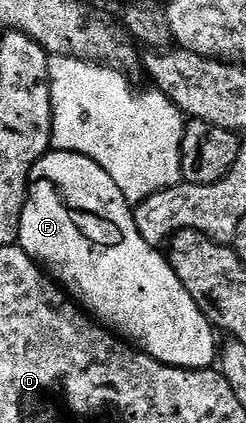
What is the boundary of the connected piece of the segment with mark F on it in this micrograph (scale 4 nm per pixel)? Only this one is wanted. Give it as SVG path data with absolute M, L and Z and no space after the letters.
M56 150L46 152L45 157L33 167L29 175L29 196L25 199L25 209L21 215L19 247L32 260L38 261L45 266L50 264L54 268L54 272L51 272L52 279L70 297L76 298L80 307L96 323L108 328L110 332L116 334L120 339L132 344L134 348L146 352L148 356L155 358L161 364L171 365L172 368L204 368L209 370L214 367L215 361L219 356L219 340L217 344L216 338L213 337L215 335L213 325L201 313L199 306L195 306L191 294L187 294L187 290L183 286L183 282L179 282L175 270L171 270L168 259L158 249L153 248L147 242L143 242L143 234L139 234L139 230L135 226L133 208L129 201L123 198L123 190L119 190L119 186L115 186L114 180L111 179L111 174L107 174L107 170L103 170L103 166L99 166L99 162L74 152L59 152Z

